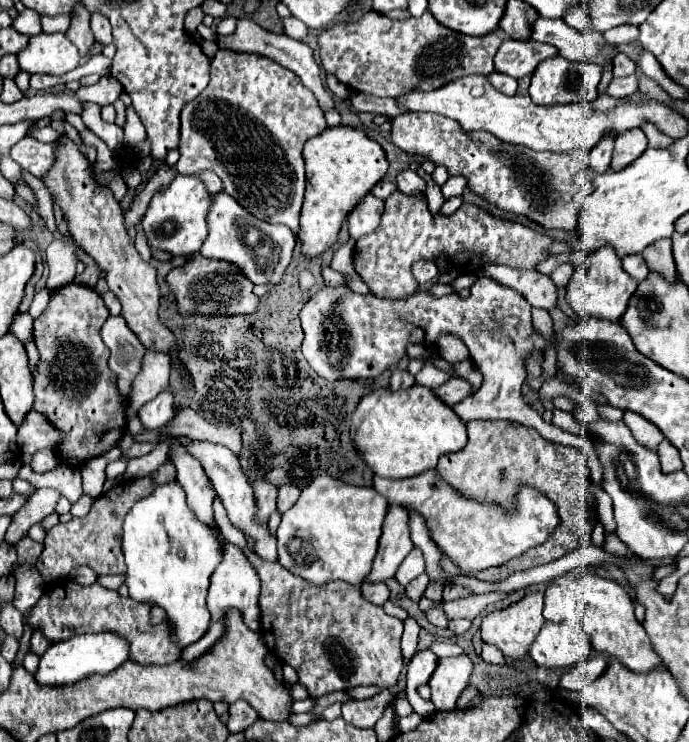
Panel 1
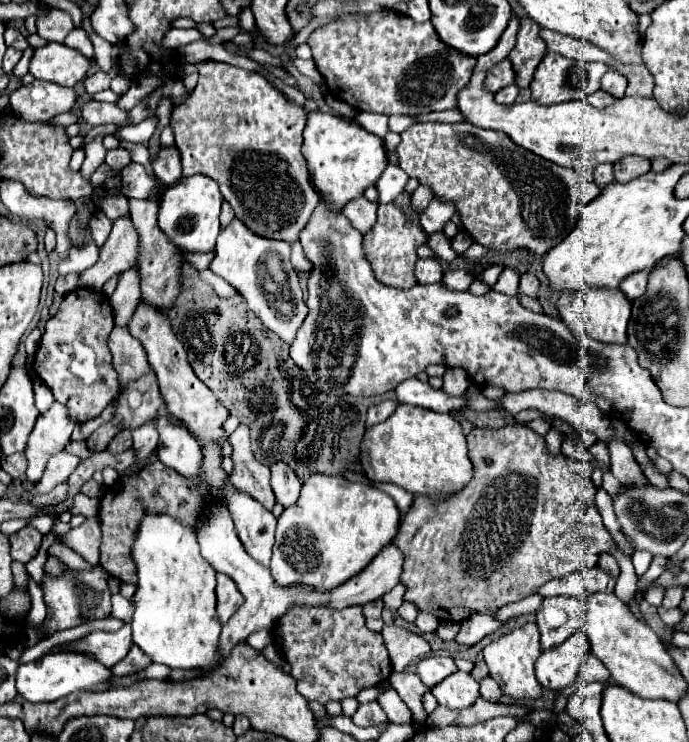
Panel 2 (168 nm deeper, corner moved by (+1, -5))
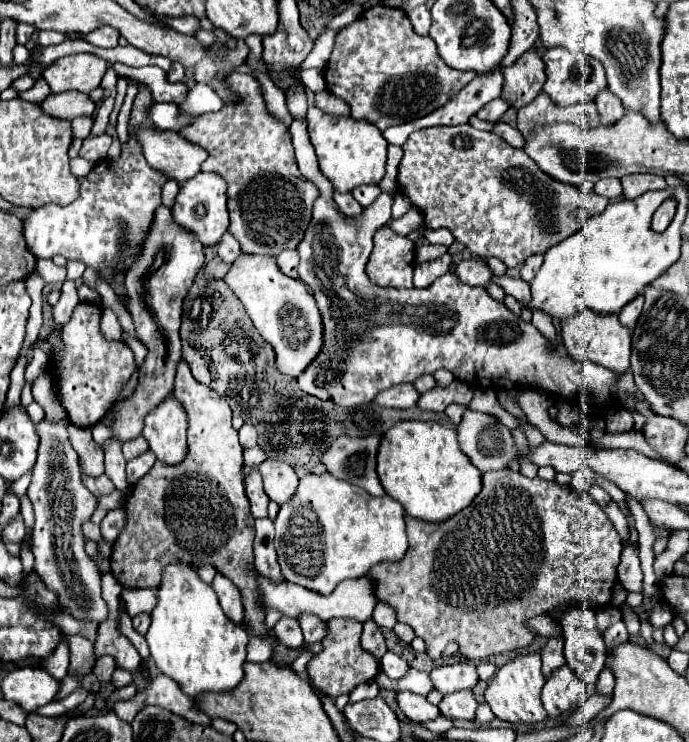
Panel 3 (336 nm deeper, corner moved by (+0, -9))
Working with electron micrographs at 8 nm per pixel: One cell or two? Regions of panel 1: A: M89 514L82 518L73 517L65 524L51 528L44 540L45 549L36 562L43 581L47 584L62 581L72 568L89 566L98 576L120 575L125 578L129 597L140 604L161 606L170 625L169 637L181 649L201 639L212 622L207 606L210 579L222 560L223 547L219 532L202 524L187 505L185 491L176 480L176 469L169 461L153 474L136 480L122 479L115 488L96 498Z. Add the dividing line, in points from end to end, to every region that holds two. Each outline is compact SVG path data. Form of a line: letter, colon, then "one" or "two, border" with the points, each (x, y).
A: two, border (175, 480), (157, 486), (124, 515), (121, 535), (126, 567), (124, 575)

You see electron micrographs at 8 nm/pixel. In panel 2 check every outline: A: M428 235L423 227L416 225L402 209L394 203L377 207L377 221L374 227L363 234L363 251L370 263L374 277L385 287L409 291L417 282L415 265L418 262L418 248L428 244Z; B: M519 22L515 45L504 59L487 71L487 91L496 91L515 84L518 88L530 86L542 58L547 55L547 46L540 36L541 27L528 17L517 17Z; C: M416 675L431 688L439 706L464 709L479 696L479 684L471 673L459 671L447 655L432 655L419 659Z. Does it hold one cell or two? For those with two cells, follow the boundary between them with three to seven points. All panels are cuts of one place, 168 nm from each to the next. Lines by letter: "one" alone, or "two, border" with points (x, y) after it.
A: one
B: two, border (508, 57), (516, 73), (515, 83)
C: two, border (458, 670), (448, 674), (431, 688)

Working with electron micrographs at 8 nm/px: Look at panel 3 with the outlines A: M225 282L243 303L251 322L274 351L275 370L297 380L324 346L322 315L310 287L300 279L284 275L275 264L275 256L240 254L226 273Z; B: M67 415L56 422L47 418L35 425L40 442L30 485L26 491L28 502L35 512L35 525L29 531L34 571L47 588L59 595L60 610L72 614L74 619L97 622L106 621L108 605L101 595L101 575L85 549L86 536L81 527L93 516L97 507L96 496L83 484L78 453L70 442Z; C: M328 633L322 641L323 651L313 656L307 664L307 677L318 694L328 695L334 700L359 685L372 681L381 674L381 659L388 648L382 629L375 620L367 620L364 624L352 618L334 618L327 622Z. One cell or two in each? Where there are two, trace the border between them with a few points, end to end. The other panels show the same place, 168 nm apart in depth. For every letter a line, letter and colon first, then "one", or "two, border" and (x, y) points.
A: one
B: one
C: two, border (363, 624), (359, 643), (377, 661), (379, 673)

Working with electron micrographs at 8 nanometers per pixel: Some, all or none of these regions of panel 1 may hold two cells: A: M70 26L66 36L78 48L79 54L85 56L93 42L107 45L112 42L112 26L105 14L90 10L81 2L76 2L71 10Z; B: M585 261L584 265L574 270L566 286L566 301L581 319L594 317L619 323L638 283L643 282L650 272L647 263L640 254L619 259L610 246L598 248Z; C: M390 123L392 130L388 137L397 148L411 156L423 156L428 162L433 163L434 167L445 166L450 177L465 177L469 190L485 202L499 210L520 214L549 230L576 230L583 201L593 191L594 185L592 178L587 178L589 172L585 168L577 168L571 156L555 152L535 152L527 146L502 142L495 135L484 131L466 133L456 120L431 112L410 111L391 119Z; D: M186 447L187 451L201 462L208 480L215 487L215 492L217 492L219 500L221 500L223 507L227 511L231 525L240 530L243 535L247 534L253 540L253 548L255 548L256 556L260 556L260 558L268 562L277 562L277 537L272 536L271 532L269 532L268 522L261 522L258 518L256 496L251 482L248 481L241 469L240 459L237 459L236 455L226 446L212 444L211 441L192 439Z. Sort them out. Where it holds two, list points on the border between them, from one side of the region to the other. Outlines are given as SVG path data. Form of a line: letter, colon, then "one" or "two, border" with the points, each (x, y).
A: two, border (90, 13), (89, 27), (96, 41)
B: two, border (622, 259), (622, 267), (638, 282)
C: one
D: one

